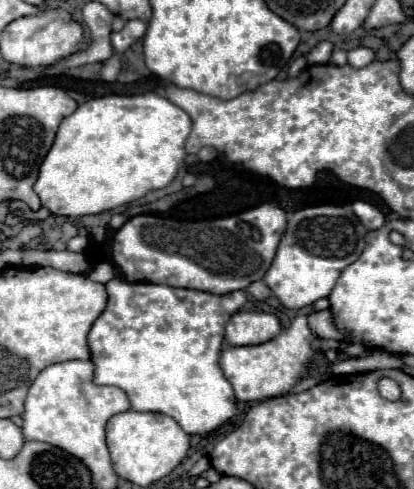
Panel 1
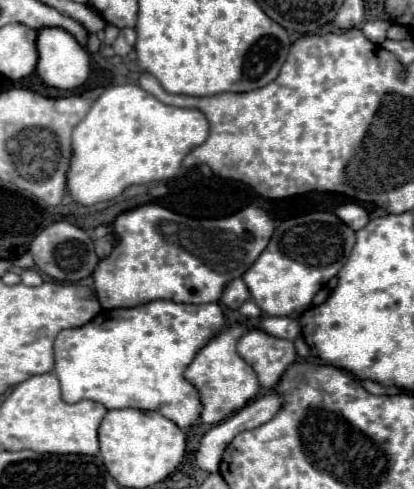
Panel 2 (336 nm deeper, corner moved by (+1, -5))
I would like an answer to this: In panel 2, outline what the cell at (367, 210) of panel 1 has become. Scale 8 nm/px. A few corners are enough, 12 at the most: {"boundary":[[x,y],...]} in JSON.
{"boundary":[[356,203],[336,209],[342,221],[354,231],[368,223],[368,213]]}

